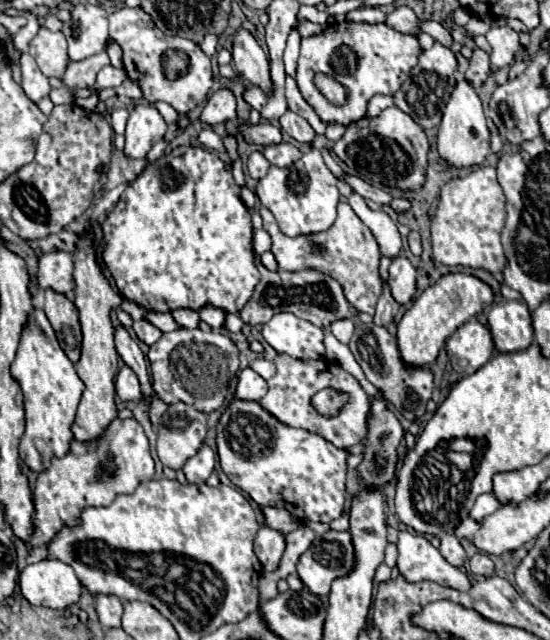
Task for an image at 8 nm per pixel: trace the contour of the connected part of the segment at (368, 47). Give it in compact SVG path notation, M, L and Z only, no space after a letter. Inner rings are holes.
M332 23L322 33L302 39L296 67L296 83L302 97L324 123L350 125L366 115L366 105L370 97L378 93L394 95L400 89L400 85L410 75L410 69L418 63L420 53L422 49L416 37L394 31L386 23ZM314 73L330 73L340 85L346 87L348 95L342 107L330 107L330 101L322 99L320 89L314 85Z

